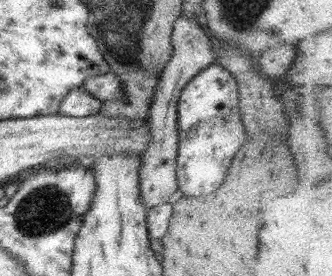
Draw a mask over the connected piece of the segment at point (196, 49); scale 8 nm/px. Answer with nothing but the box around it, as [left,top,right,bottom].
[138,16,216,210]

